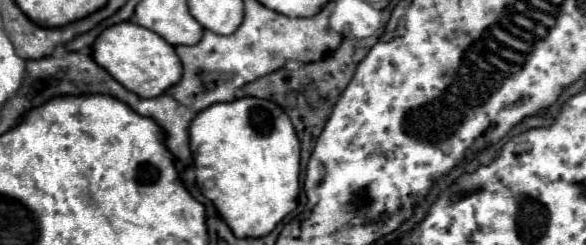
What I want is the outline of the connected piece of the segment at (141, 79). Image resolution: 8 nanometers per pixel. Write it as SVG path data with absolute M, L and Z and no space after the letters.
M130 21L104 29L92 45L92 55L100 67L110 71L110 75L118 79L118 83L140 97L158 97L166 89L176 85L182 77L182 63L174 47L166 43L160 35L154 35L154 31L134 25Z

